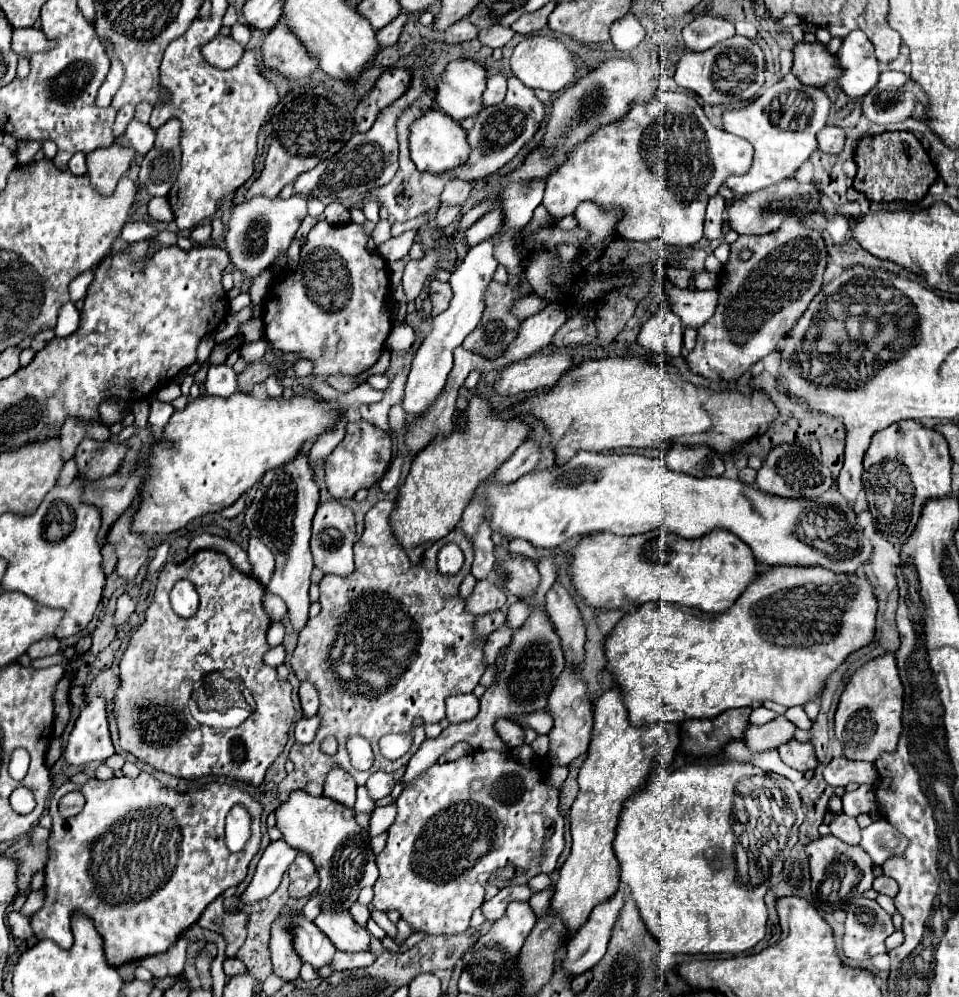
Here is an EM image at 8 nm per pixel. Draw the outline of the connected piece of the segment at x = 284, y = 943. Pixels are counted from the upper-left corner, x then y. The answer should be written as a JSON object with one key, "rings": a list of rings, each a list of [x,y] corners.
{"rings":[[[282,913],[272,923],[272,937],[270,937],[270,957],[274,973],[286,981],[298,979],[302,959],[298,959],[298,953],[294,951],[294,943],[290,939],[290,919],[286,919],[286,913]]]}

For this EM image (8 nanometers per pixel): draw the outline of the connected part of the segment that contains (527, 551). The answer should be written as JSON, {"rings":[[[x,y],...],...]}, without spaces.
{"rings":[[[514,539],[514,541],[510,541],[510,545],[508,545],[508,553],[510,555],[524,555],[524,557],[528,557],[528,559],[532,559],[532,561],[536,561],[536,553],[534,553],[534,547],[530,545],[530,543],[526,543],[526,541],[522,541],[522,539]]]}

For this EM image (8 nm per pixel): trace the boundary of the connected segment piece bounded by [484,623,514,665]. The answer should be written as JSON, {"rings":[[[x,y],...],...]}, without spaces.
{"rings":[[[504,623],[502,627],[498,627],[494,633],[488,635],[488,643],[484,647],[486,653],[486,665],[490,665],[494,661],[494,657],[498,657],[498,651],[512,639],[512,627],[508,623]]]}

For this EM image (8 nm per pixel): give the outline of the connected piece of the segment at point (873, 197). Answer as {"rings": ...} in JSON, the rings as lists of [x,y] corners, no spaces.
{"rings":[[[906,131],[864,137],[856,149],[856,165],[858,165],[858,173],[854,177],[854,189],[864,193],[870,201],[920,201],[928,193],[930,185],[936,183],[938,179],[938,171],[930,163],[928,153],[920,145],[920,141]]]}

